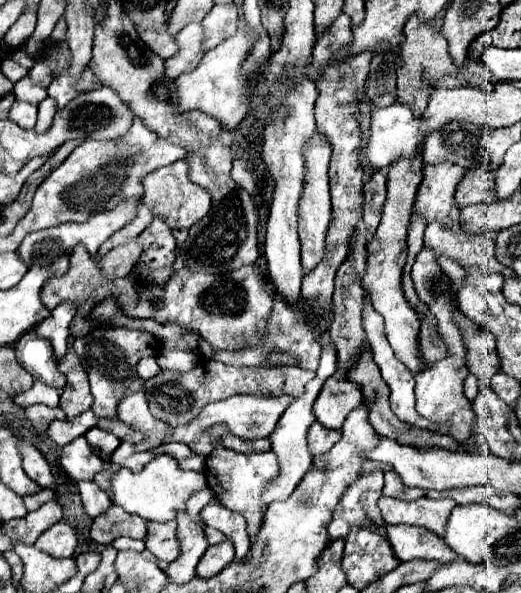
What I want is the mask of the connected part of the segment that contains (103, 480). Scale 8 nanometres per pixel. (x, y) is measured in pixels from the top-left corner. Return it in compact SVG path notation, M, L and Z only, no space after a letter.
M108 463L108 469L104 469L102 473L98 473L96 477L94 477L94 481L100 485L100 489L106 493L106 491L110 491L110 477L112 477L112 473L116 473L118 471L118 467L116 465L112 465L112 463Z

